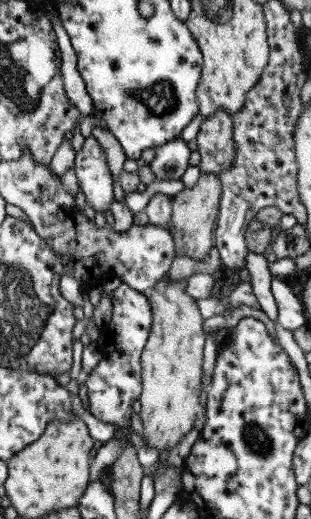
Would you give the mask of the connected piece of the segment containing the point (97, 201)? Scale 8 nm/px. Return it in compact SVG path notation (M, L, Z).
M92 135L85 138L83 146L75 154L73 164L79 186L87 201L98 212L105 212L114 199L115 177L107 163L102 145Z

